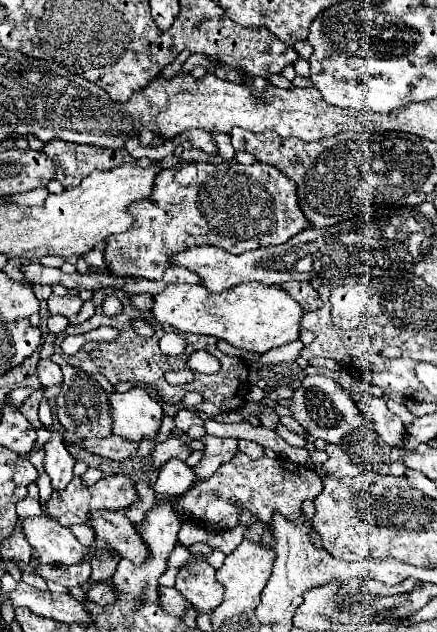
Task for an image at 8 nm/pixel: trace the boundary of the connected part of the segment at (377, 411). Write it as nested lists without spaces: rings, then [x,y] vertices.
[[[359,395],[359,401],[357,401],[357,407],[359,411],[375,425],[377,433],[393,447],[397,449],[399,447],[399,441],[403,441],[403,433],[405,433],[405,425],[403,421],[391,413],[385,405],[385,399],[383,397],[373,397],[373,395]]]

